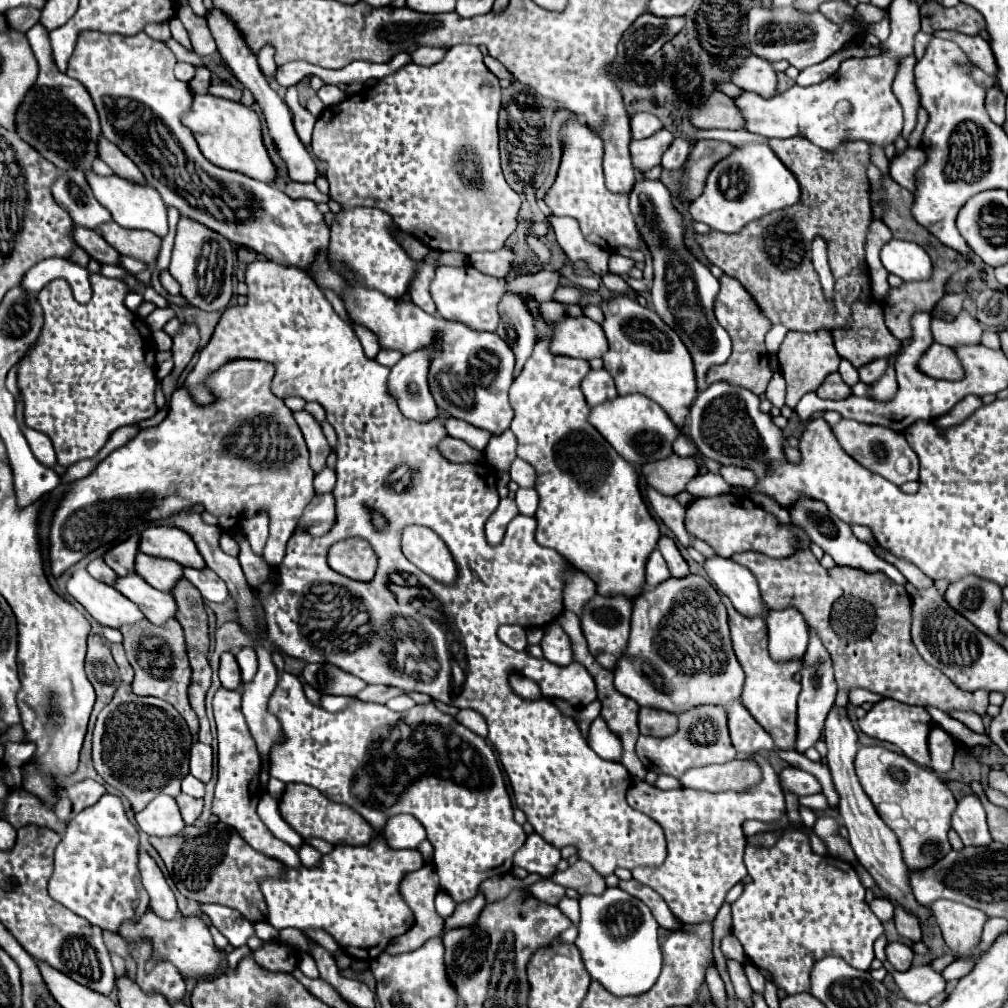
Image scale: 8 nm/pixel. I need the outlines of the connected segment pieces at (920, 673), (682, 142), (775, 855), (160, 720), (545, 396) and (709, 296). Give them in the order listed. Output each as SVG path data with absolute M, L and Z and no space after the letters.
M807 549L795 553L789 559L771 559L767 555L747 551L733 557L733 561L745 565L757 579L761 599L769 609L783 609L783 605L795 605L809 627L819 635L823 647L829 651L835 681L839 693L835 705L845 707L847 693L853 687L863 687L873 693L881 693L905 705L931 705L941 711L967 709L979 715L987 711L987 691L963 691L939 673L939 669L927 665L911 645L911 603L903 585L887 581L881 573L859 573L857 569L833 567L823 569L821 563Z
M675 137L673 143L667 147L667 151L663 153L661 165L665 169L681 169L689 157L689 151L691 151L691 143L683 137Z
M785 831L773 847L745 847L745 867L749 871L751 883L745 885L741 897L733 907L733 927L731 933L739 939L749 961L769 973L771 981L789 995L803 993L809 989L809 973L813 965L827 957L841 957L855 969L869 971L873 955L873 943L885 933L883 923L873 915L865 903L865 889L849 863L843 863L831 855L815 855L811 851L809 839L803 831Z
M113 643L111 653L121 671L123 685L97 717L93 731L93 765L105 783L125 795L133 811L139 811L159 793L171 797L179 795L179 781L189 773L187 749L193 739L187 723L171 703L153 697L139 697L131 691L133 669L125 657L123 645Z
M529 303L529 309L535 317L535 325L545 337L535 345L533 355L527 359L521 375L513 381L509 391L511 407L515 409L515 419L511 423L511 431L517 439L517 457L525 459L537 473L535 489L539 493L539 509L535 513L537 519L537 543L543 547L555 549L561 557L567 557L571 565L579 567L587 573L597 587L597 593L603 597L639 597L645 587L645 563L651 551L657 547L661 537L657 521L649 515L647 505L641 499L637 487L637 471L633 465L627 465L623 457L587 425L589 405L581 393L581 381L591 369L585 359L569 359L561 355L553 355L549 351L549 335L551 325L545 323L537 307Z
M639 179L631 191L629 209L633 213L635 225L645 239L655 267L653 281L653 307L657 315L673 327L673 331L681 337L685 347L689 349L695 361L695 373L699 377L699 391L707 389L705 375L709 367L721 365L731 355L731 337L727 331L715 321L713 301L715 293L719 293L719 281L711 275L707 265L699 263L683 245L683 219L671 205L671 193L661 181Z

